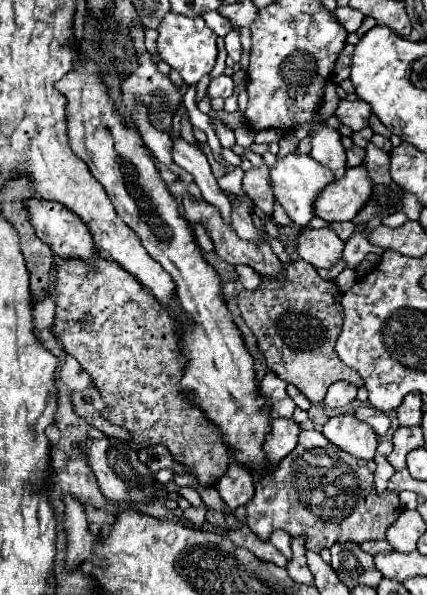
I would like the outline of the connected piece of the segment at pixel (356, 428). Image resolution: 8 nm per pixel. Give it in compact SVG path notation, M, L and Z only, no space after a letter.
M351 413L331 417L323 427L323 435L339 449L365 461L373 459L377 449L377 435L369 425L361 423Z

